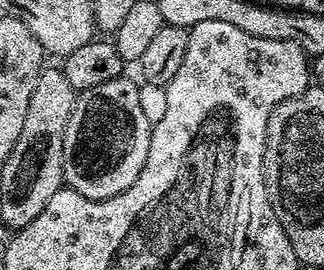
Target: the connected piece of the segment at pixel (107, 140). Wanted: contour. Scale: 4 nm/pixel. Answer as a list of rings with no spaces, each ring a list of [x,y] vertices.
[[[129,77],[104,81],[104,85],[96,85],[96,89],[81,92],[75,98],[72,117],[68,121],[68,129],[64,133],[64,169],[62,177],[65,186],[71,187],[89,199],[107,199],[116,197],[116,193],[124,193],[140,177],[140,169],[144,169],[144,161],[150,148],[151,123],[144,118],[140,110],[139,84],[133,83]]]

